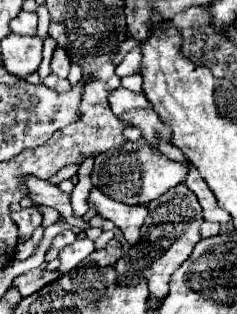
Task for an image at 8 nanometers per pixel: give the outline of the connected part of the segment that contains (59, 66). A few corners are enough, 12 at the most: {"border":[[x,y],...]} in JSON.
{"border":[[63,47],[53,53],[53,73],[69,75],[69,55]]}

